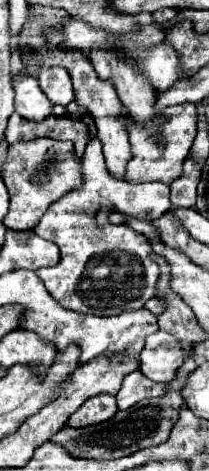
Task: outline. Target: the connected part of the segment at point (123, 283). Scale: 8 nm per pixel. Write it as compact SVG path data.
M98 137L88 141L82 157L82 169L82 187L52 203L34 227L38 237L52 239L60 250L60 263L38 269L36 275L62 307L78 313L110 317L142 309L144 303L156 295L156 279L160 273L158 265L150 259L148 241L130 227L112 225L108 215L120 212L137 219L157 219L172 207L168 199L168 185L158 181L132 185L112 179L104 167L102 143Z

